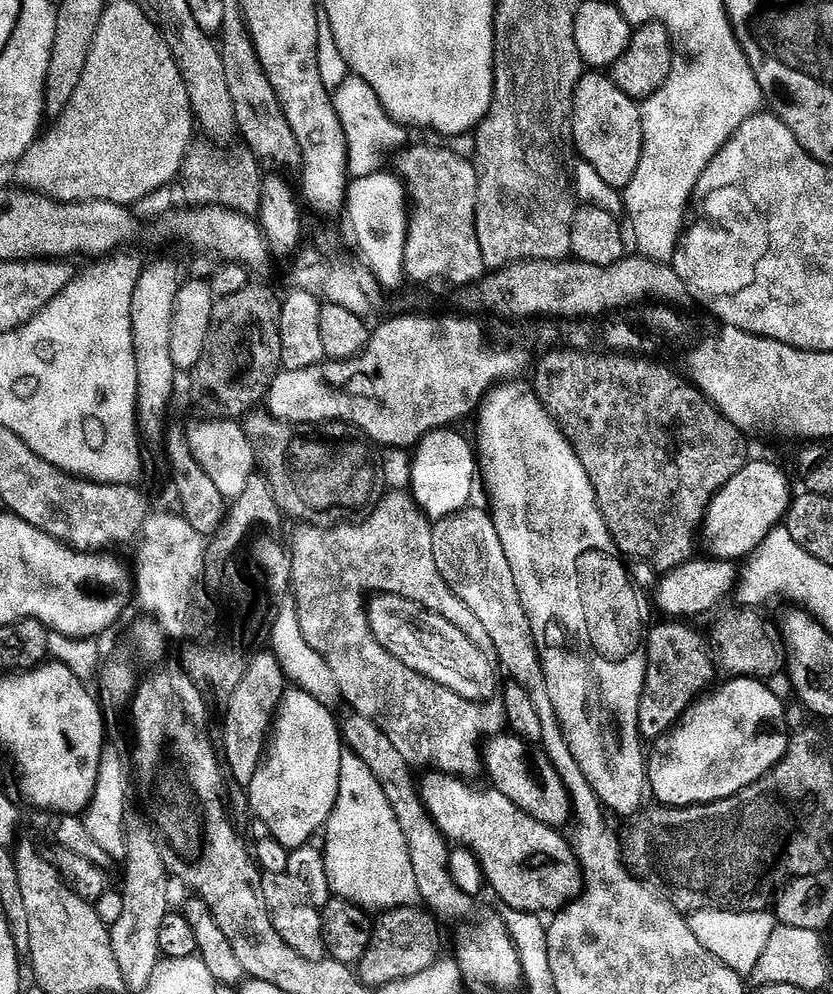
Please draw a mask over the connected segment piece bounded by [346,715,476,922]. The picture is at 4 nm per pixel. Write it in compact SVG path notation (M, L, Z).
M357 715L351 719L348 728L346 724L347 737L349 734L352 738L358 738L356 751L383 785L384 793L395 812L395 817L398 818L398 824L402 827L410 850L411 865L414 866L421 903L424 902L424 906L442 922L466 917L476 902L475 897L461 890L453 878L450 870L449 843L428 811L417 783L416 786L414 784L411 765L408 765L402 754L395 749L394 742L390 741L385 732L372 720Z

